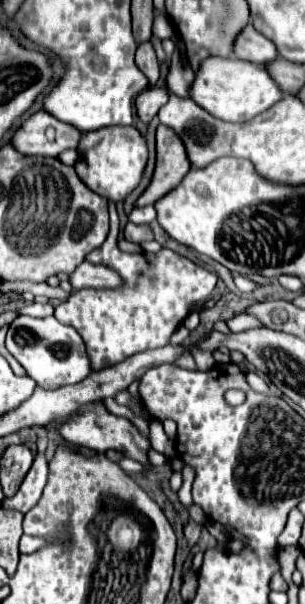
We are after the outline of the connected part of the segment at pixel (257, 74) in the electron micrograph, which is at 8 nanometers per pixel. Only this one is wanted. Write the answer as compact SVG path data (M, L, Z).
M209 57L207 61L203 61L193 81L191 99L221 121L245 123L261 115L263 111L271 109L277 101L281 101L283 91L279 89L279 85L273 81L273 77L263 65L255 65L251 61L243 61L237 57L229 57L229 59Z

